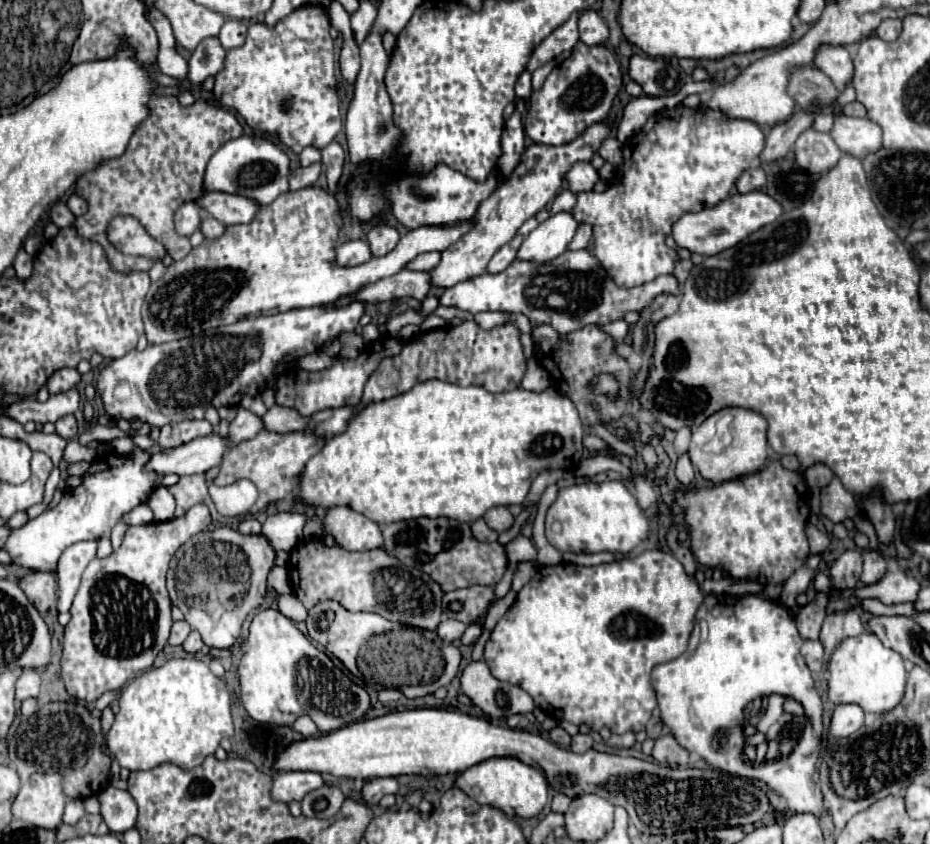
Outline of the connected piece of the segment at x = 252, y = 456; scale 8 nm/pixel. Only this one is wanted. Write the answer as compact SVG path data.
M261 430L255 438L251 438L247 442L239 442L227 452L227 458L223 458L221 472L215 478L215 484L229 486L235 480L249 478L259 490L259 500L255 502L251 512L263 510L267 504L285 498L295 486L299 486L307 460L311 456L315 456L323 448L323 444L325 444L325 438L321 438L313 432L307 432L307 430L305 432L287 432L287 434Z

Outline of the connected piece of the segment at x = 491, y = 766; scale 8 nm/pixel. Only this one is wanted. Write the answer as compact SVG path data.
M501 756L501 758L489 758L483 760L465 772L457 776L453 782L455 788L463 790L469 798L473 798L479 804L489 804L499 810L503 810L507 816L519 816L519 818L533 818L537 816L549 798L547 778L533 766L523 764L517 758Z

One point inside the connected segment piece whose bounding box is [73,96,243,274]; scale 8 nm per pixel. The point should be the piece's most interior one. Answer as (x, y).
(151, 180)

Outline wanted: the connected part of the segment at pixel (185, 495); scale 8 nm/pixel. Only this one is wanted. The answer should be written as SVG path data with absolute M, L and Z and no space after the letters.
M197 474L197 476L181 476L181 480L175 486L169 486L169 490L171 490L171 494L177 500L177 512L175 512L175 516L183 516L195 504L205 504L211 510L215 522L219 522L219 524L231 524L229 518L221 516L215 510L215 504L211 500L209 492L207 492L205 476L201 476L201 474Z

